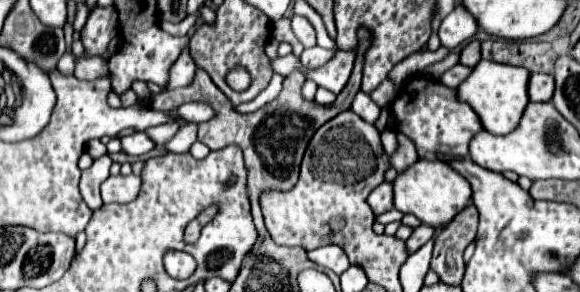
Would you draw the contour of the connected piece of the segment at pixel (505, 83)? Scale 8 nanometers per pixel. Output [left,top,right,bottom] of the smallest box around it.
[458,60,530,136]

